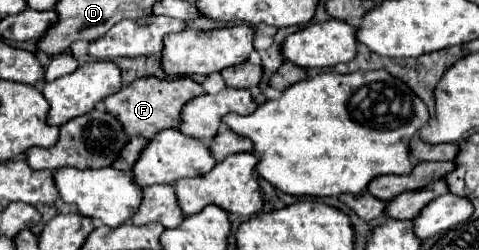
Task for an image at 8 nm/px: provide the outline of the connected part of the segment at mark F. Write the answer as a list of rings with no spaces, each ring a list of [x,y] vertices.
[[[142,76],[136,78],[132,84],[124,86],[120,92],[108,96],[104,100],[104,108],[114,112],[114,116],[122,122],[128,136],[142,136],[152,140],[158,132],[166,128],[178,128],[182,124],[182,108],[196,96],[206,94],[204,86],[194,82],[188,76],[180,76],[174,80],[160,80],[156,76]]]

